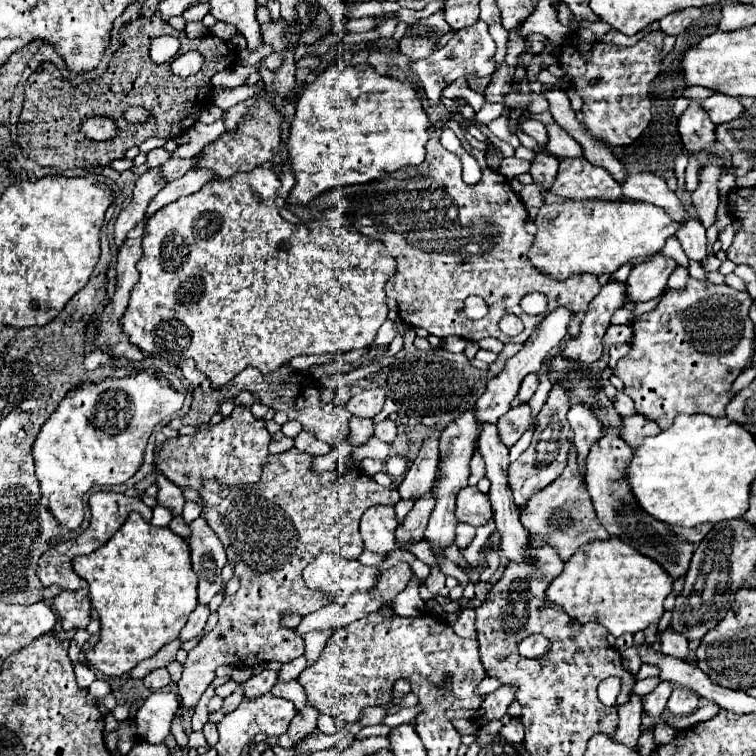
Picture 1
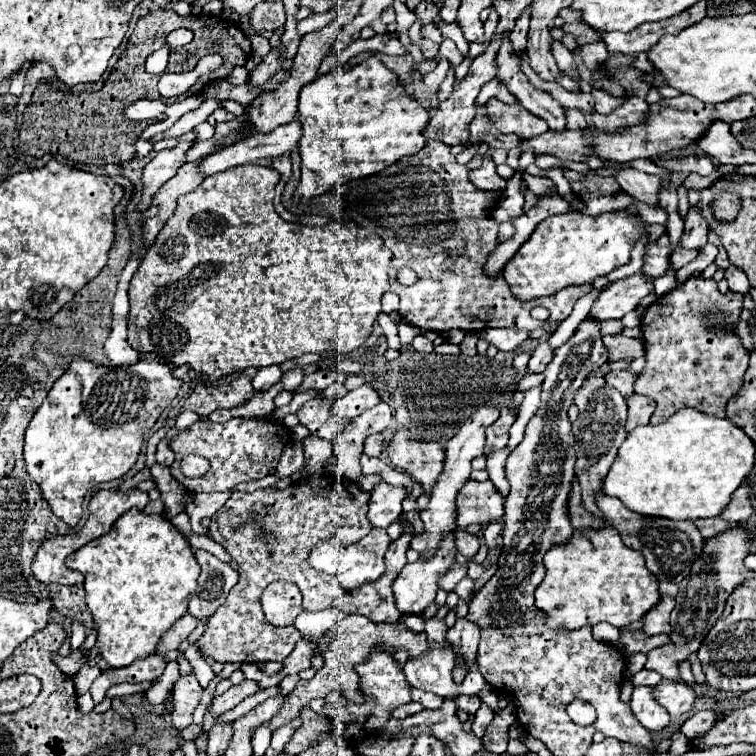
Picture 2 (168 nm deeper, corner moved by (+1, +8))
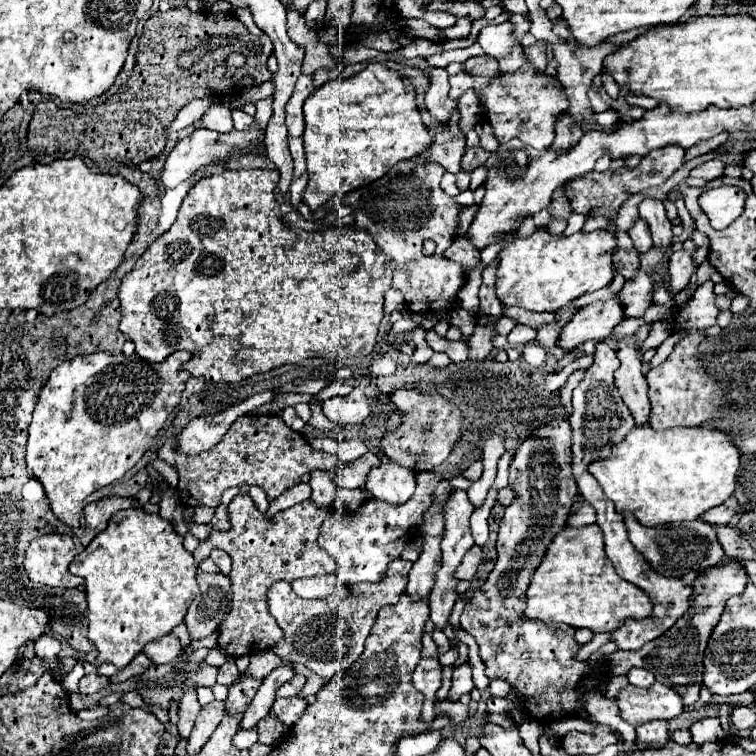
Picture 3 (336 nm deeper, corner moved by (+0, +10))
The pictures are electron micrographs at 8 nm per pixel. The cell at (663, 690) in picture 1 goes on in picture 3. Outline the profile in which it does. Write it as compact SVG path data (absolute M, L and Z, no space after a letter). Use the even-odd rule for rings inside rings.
M650 720L636 726L638 742L642 746L664 746L670 740L668 734L668 720Z

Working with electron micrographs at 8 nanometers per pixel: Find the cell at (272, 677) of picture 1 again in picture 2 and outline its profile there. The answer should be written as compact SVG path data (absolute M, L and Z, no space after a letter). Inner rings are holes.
M243 680L239 686L231 686L227 692L223 692L223 694L219 694L219 696L213 698L213 702L209 704L211 716L219 718L221 714L225 714L227 710L235 708L241 700L245 700L247 696L251 696L255 692L257 692L257 686L251 680Z

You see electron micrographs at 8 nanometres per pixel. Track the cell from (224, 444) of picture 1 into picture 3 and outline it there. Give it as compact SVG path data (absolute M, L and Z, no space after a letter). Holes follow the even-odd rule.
M278 414L268 416L240 416L232 422L222 440L206 452L196 456L184 454L176 448L176 436L170 436L158 450L158 458L176 466L180 474L178 490L184 504L190 506L218 506L220 496L230 486L258 484L266 490L268 498L274 500L286 488L300 482L300 476L320 468L320 470L338 470L340 458L336 454L314 450L302 434L286 426Z

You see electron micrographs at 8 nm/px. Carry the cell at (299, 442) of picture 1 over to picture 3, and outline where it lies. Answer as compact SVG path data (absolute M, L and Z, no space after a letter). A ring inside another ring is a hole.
M312 470L310 472L310 486L312 486L312 500L320 506L320 508L330 508L334 498L336 498L336 480L334 480L334 472L326 472L326 470Z

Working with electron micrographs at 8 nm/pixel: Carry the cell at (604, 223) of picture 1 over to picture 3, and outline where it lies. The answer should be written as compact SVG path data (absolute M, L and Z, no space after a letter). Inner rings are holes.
M548 228L536 230L528 238L514 238L500 254L500 266L498 266L498 278L496 278L496 294L504 306L520 306L534 312L552 312L562 306L566 306L570 300L582 296L584 292L600 290L608 286L614 278L614 256L616 252L616 234L608 230L594 230L594 232L576 232L572 236L554 236L548 232Z

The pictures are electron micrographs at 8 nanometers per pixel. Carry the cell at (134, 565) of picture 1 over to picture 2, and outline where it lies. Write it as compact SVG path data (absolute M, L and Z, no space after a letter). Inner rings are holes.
M135 508L119 516L111 530L67 558L67 568L77 570L85 576L85 592L87 592L87 610L93 616L97 626L97 654L109 664L109 668L123 668L135 662L137 658L145 658L153 654L161 636L177 622L183 614L187 614L187 604L195 594L197 576L201 572L193 550L183 538L183 534L161 514L143 514Z

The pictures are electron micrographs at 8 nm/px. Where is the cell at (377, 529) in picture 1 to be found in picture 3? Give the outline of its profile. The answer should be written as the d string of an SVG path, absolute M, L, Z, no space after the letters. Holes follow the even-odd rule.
M382 462L378 468L370 470L366 478L366 488L374 494L374 498L384 500L392 506L400 506L414 492L416 474L394 462Z

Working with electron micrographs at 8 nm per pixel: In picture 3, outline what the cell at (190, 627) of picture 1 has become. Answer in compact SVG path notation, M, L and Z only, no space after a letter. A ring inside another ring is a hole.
M168 634L168 636L162 636L160 640L154 640L152 644L146 644L144 650L142 650L154 664L170 664L180 652L182 652L182 646L180 646L180 640L176 634Z

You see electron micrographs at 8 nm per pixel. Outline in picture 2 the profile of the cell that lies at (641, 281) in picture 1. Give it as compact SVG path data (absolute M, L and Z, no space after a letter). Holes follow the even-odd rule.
M641 272L623 280L609 284L593 302L587 318L603 322L603 320L619 320L627 312L635 310L637 304L653 292L653 280L645 278Z

